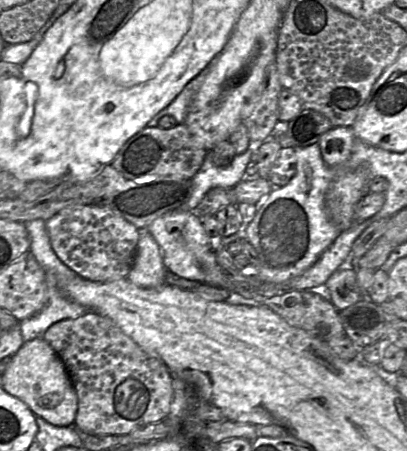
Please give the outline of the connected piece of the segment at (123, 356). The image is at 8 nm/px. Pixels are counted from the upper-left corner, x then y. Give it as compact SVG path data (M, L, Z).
M87 312L81 317L51 325L42 338L62 360L75 389L78 400L75 428L90 434L125 435L141 426L160 422L169 415L173 397L172 373L160 359L146 353L110 318Z

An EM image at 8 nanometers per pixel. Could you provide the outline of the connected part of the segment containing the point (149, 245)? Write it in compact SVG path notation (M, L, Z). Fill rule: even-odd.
M140 231L133 265L126 278L141 288L157 288L166 284L166 271L159 245L150 233Z

